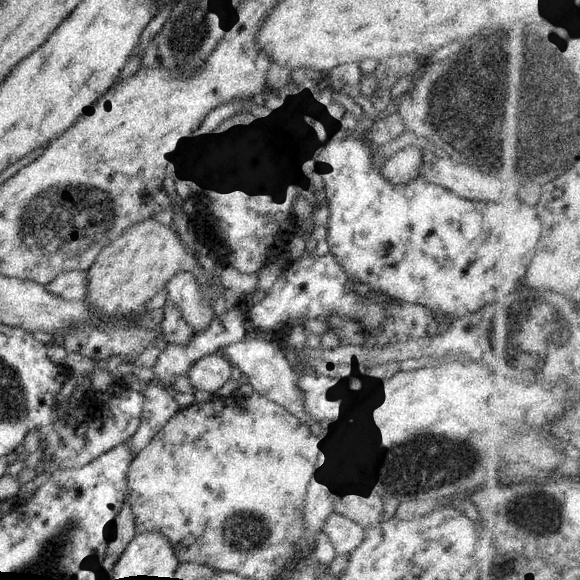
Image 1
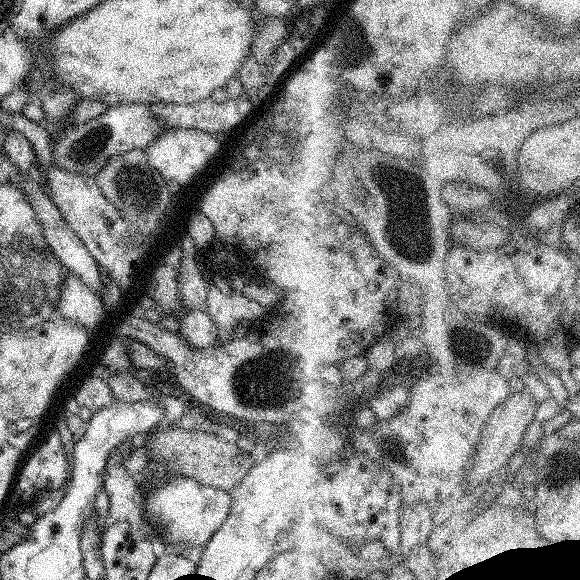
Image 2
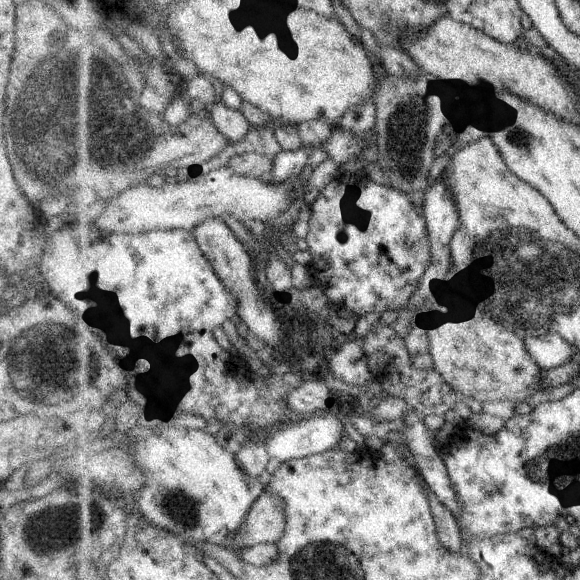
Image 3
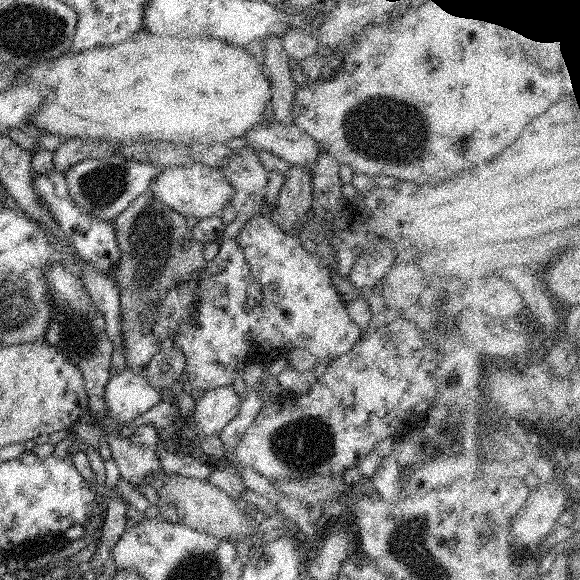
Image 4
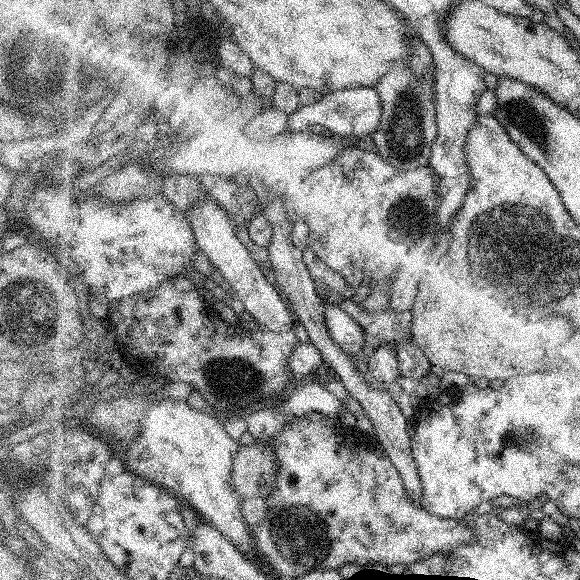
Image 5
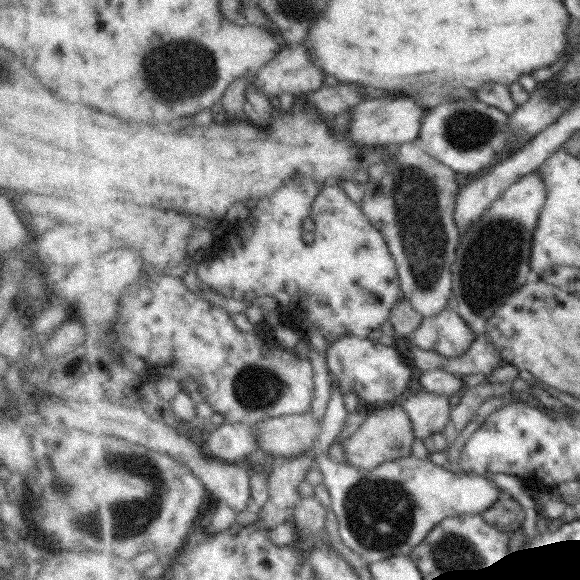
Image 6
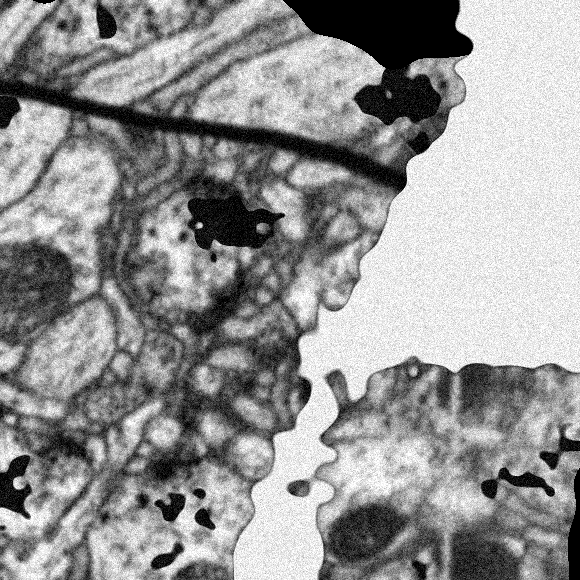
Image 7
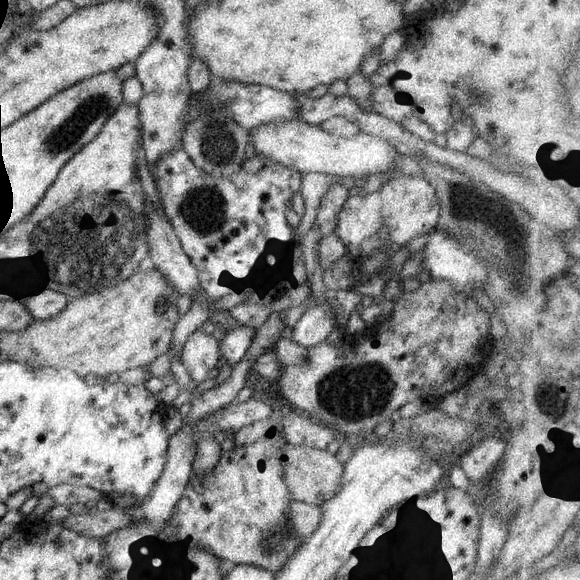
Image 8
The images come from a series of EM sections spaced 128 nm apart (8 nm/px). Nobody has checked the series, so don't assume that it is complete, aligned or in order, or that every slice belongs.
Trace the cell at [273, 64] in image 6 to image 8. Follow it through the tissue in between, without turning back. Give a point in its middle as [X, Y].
[389, 102]

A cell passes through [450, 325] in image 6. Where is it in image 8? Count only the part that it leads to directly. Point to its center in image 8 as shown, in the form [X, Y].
[200, 354]

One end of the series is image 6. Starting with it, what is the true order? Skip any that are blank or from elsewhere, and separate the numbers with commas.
6, 4, 2, 8, 5, 3, 7, 1

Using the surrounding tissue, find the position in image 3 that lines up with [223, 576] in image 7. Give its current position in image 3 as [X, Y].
[306, 552]

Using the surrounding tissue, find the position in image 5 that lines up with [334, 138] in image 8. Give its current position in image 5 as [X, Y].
[287, 139]

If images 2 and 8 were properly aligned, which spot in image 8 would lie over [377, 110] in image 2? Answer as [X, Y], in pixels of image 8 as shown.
[494, 157]

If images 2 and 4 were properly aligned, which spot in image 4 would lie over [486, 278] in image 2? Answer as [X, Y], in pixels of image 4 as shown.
[517, 383]

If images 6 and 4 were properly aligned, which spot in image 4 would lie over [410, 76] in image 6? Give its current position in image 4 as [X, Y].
[145, 137]

